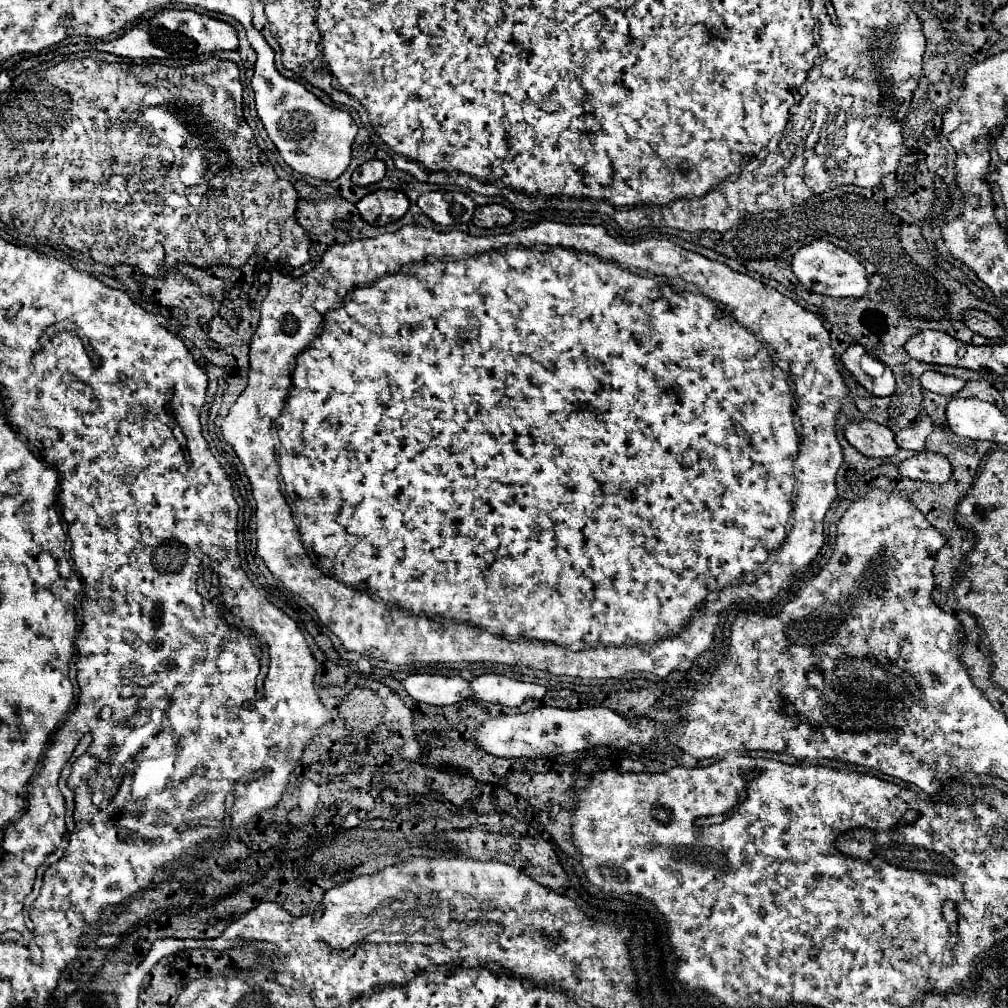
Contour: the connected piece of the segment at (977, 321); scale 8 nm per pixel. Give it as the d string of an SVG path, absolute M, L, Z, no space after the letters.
M968 310L964 314L964 324L980 334L980 336L986 336L986 338L998 338L998 336L1006 336L1006 330L1000 326L1000 322L992 316L988 316L986 312L980 312L980 310Z

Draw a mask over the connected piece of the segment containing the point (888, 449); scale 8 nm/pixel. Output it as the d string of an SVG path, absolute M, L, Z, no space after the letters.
M872 420L848 424L844 436L864 456L888 458L898 452L898 444L894 442L894 432L888 426L882 426Z

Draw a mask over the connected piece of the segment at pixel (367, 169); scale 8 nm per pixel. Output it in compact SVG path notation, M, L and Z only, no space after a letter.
M368 160L354 170L352 182L356 186L370 186L370 184L380 182L384 178L384 172L386 172L386 166L382 160Z

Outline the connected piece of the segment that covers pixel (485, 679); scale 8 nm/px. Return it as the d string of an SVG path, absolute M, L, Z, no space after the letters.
M482 674L470 682L472 694L482 702L492 702L500 706L520 706L526 700L542 700L546 686L526 684L498 674Z

